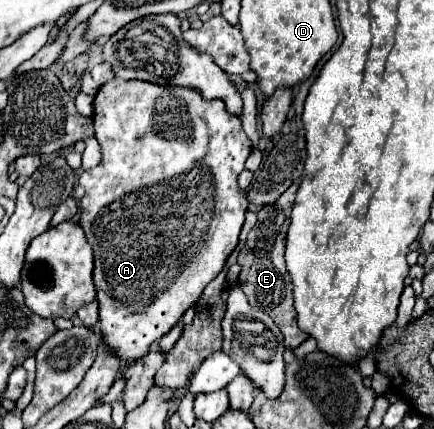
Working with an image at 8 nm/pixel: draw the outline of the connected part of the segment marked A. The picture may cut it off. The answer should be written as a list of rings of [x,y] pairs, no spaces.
[[[114,77],[98,89],[94,97],[92,121],[96,125],[96,139],[102,147],[102,161],[80,175],[78,183],[86,189],[86,195],[80,201],[80,225],[84,227],[86,237],[94,249],[94,285],[100,303],[100,333],[124,361],[132,361],[146,355],[148,347],[178,323],[184,311],[198,301],[204,287],[224,269],[226,259],[236,249],[238,235],[244,223],[244,213],[248,209],[248,201],[244,197],[244,191],[238,187],[236,179],[244,171],[244,163],[252,147],[250,139],[242,131],[240,119],[226,109],[222,99],[204,99],[200,91],[192,87],[158,85],[148,81],[124,81]]]

